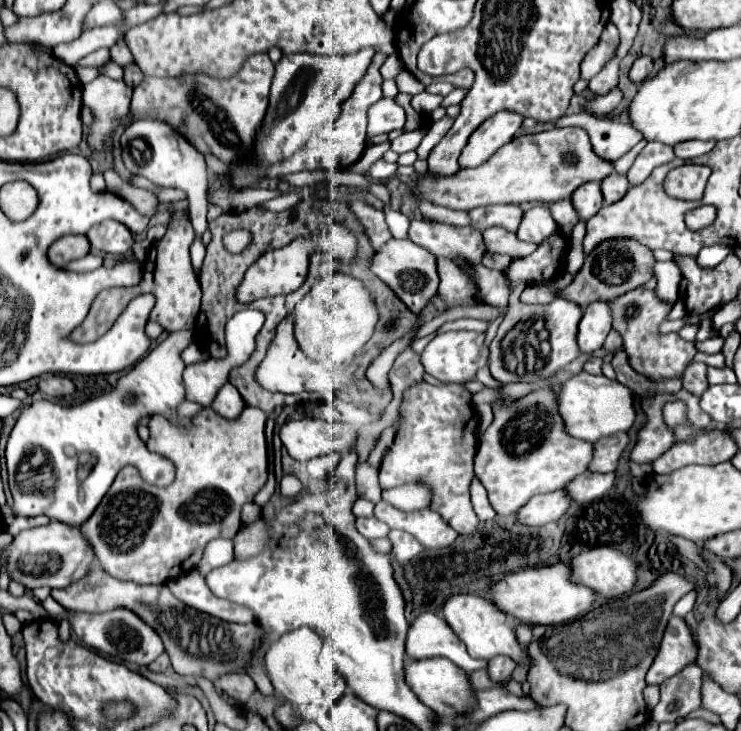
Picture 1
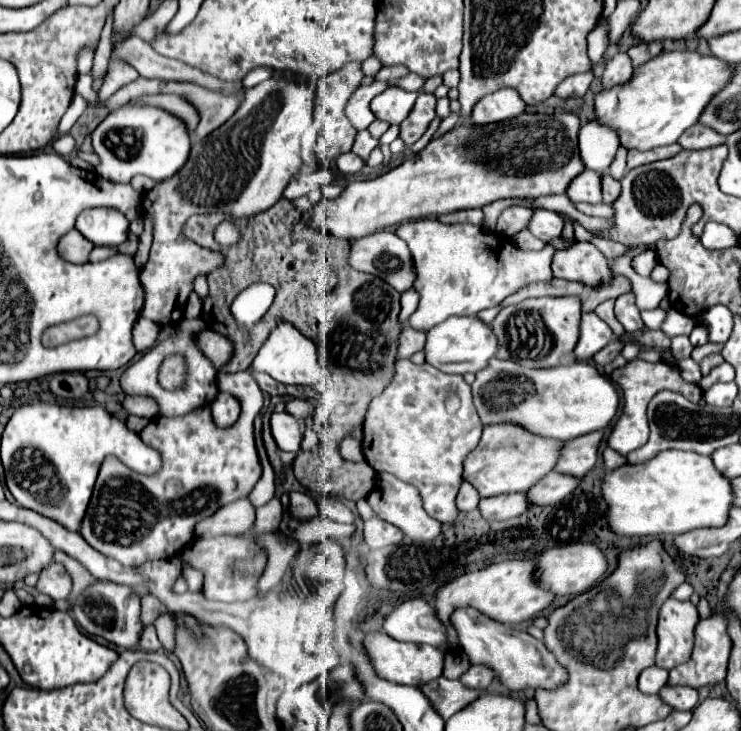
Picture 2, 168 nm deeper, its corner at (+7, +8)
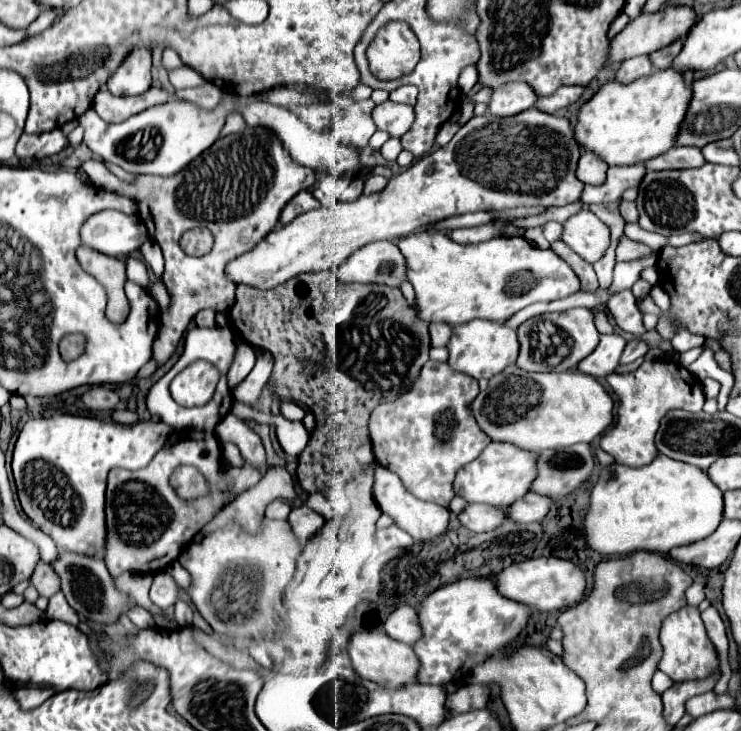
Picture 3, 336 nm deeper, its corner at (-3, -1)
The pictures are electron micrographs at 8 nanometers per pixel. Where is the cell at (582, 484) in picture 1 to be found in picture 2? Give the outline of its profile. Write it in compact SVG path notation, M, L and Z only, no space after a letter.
M549 472L527 492L527 498L531 504L537 504L537 506L553 506L559 500L563 500L569 492L577 490L579 482L581 478L561 476L561 472Z

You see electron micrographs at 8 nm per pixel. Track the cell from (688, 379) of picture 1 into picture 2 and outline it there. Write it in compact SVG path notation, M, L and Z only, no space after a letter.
M711 354L711 356L703 358L703 360L701 360L701 364L699 364L699 366L701 366L701 374L703 374L703 376L707 376L711 368L715 368L715 366L719 366L719 364L723 364L723 362L725 362L725 360L723 360L723 356L721 356L721 354Z

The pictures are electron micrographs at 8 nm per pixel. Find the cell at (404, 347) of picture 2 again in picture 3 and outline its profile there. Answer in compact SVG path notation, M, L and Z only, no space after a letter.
M431 323L431 325L429 325L429 333L431 333L431 345L433 345L433 347L447 345L447 341L449 341L449 337L451 337L451 325Z

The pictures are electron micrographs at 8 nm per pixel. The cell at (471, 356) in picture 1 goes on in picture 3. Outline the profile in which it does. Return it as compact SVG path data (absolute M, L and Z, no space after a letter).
M475 319L475 321L463 323L463 325L455 325L447 347L449 347L449 365L455 371L467 373L475 379L481 379L481 377L491 379L493 375L501 373L507 365L515 363L515 359L519 355L517 333L503 323L483 321L483 319Z

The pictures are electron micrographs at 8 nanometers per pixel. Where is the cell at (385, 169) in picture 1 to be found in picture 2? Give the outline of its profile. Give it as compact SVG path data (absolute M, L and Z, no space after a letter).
M361 130L361 132L357 132L357 136L355 136L355 144L353 144L351 150L353 150L359 158L363 158L363 160L367 162L371 150L373 150L377 144L379 144L379 142L377 142L375 138L371 138L371 134L369 134L367 130Z

